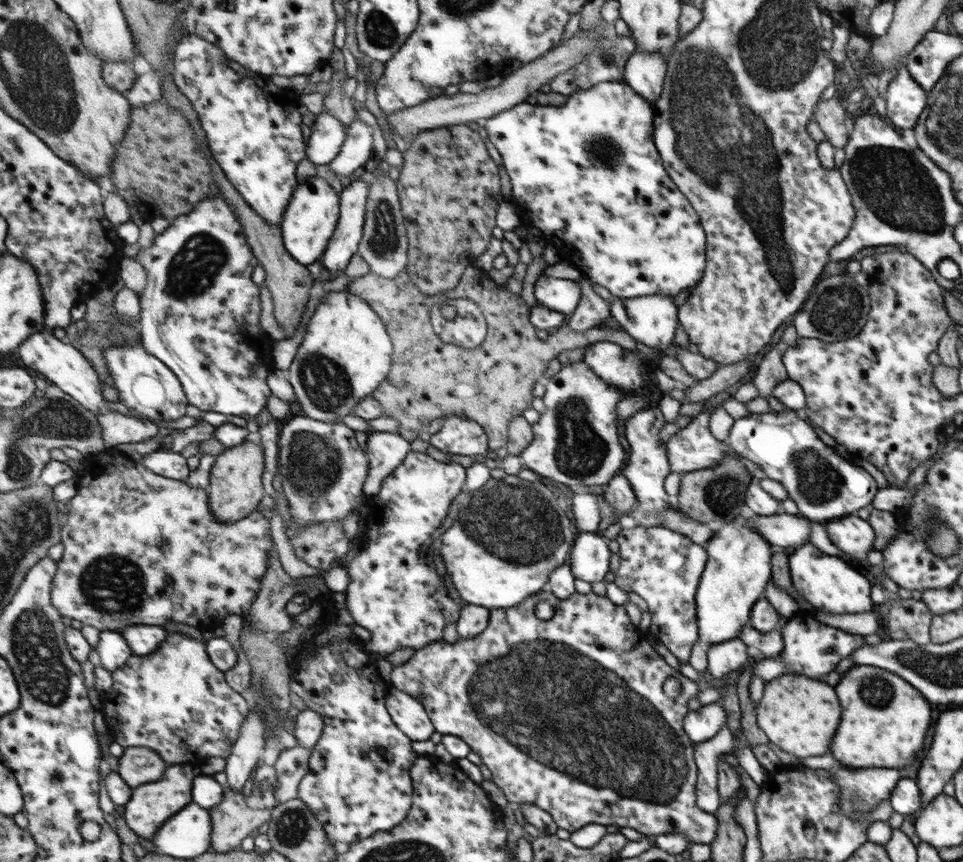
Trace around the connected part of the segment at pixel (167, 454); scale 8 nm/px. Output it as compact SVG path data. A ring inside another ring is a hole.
M160 449L147 454L141 462L150 467L150 469L154 469L157 474L162 474L169 478L186 482L191 478L188 458L178 452Z

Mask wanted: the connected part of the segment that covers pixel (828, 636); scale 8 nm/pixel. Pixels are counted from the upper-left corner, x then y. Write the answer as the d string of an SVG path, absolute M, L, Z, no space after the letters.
M801 602L800 608L795 616L786 619L779 626L782 638L784 639L784 649L780 655L776 657L762 657L756 665L754 664L752 675L766 681L780 676L780 674L806 674L810 678L818 678L824 680L826 674L830 674L840 660L848 658L854 650L858 650L860 646L864 646L864 636L853 635L839 628L822 624L816 618L816 612L819 609L814 608L810 604Z

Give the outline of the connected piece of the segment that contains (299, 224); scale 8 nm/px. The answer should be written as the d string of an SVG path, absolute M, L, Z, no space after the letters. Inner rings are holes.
M315 175L299 185L282 227L285 246L298 263L307 266L323 261L341 223L341 207L341 194L326 178Z

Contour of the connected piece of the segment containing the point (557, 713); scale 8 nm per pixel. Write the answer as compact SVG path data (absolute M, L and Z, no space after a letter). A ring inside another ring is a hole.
M546 589L533 594L518 606L491 609L488 626L475 638L470 638L470 640L460 638L453 644L438 640L420 648L401 666L393 667L390 676L391 685L397 690L419 699L440 734L458 736L464 740L470 749L482 759L482 763L490 769L494 784L502 789L509 803L530 803L538 806L554 820L558 829L561 828L573 833L590 824L610 826L612 818L614 818L616 826L620 826L620 828L628 826L628 828L634 828L641 834L649 835L652 838L659 834L682 833L688 837L690 845L696 842L710 844L717 838L718 819L715 815L702 811L697 804L697 764L694 764L696 748L692 747L692 742L688 738L684 738L684 730L680 726L682 722L685 722L684 714L688 712L686 700L688 698L698 700L698 690L706 685L693 682L683 676L680 671L670 668L662 656L654 648L650 648L650 644L646 644L648 640L640 640L640 644L636 644L636 648L634 648L634 630L636 630L636 625L626 614L626 610L606 596L596 596L593 592L590 594L574 592L566 600L560 600L554 596L553 591ZM540 600L545 600L554 607L554 615L548 620L538 619L534 615L534 608ZM668 676L674 676L680 682L681 694L676 697L668 697L664 693L664 682ZM566 716L580 716L580 720L584 720L584 726L582 724L576 726L576 722L566 720ZM582 728L584 730L586 728L604 728L604 732L584 732Z

